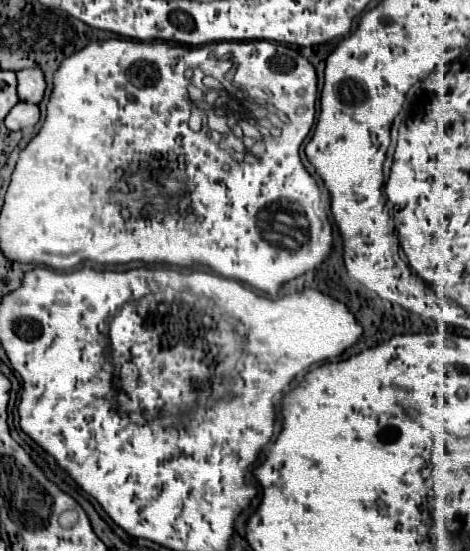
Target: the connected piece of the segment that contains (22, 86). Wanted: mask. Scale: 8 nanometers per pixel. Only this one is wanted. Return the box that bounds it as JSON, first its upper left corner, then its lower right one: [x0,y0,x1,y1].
[17,69,45,103]

